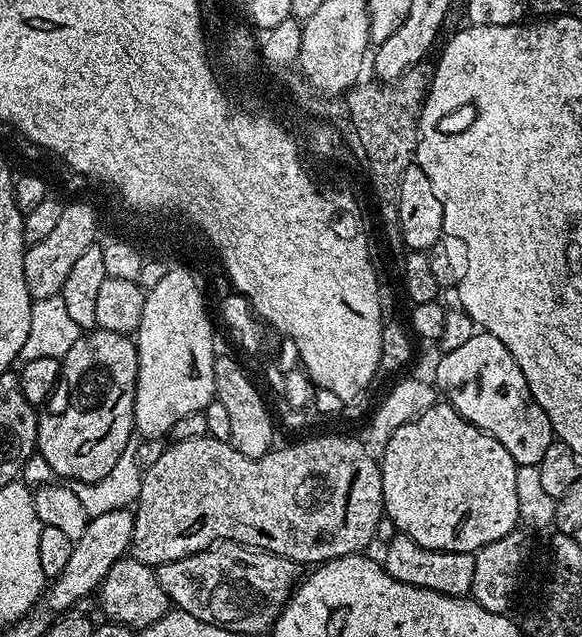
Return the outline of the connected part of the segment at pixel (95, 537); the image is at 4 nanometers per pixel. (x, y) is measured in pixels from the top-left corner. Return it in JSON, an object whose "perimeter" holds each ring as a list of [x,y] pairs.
{"perimeter":[[[116,509],[98,517],[88,518],[86,529],[74,540],[71,559],[57,577],[48,582],[43,594],[43,605],[61,615],[72,610],[89,592],[100,590],[101,580],[111,571],[114,563],[126,556],[133,539],[133,513],[129,509]]]}

